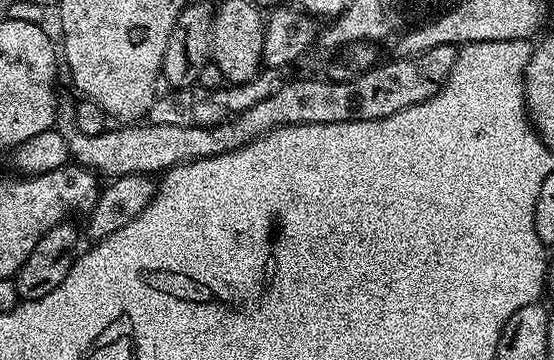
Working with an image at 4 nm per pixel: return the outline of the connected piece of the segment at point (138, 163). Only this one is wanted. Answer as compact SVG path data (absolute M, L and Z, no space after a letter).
M438 45L434 49L426 49L426 53L411 55L405 59L389 58L389 63L381 62L379 65L368 68L367 71L348 77L345 83L339 83L336 79L296 79L289 78L288 83L282 86L282 90L274 97L267 97L264 101L258 101L248 109L229 117L210 127L180 128L178 125L120 125L117 131L106 129L100 135L87 135L78 129L76 124L76 103L61 102L56 108L55 130L62 133L62 137L68 146L68 154L73 164L86 168L86 170L111 181L123 175L147 175L152 171L163 173L179 163L189 163L195 159L209 159L222 153L230 153L234 149L244 146L246 143L264 135L267 131L273 131L276 127L286 125L330 125L342 121L370 121L371 119L385 119L402 109L410 109L410 105L425 103L430 97L434 97L446 85L450 73L454 69L457 48L450 45Z

